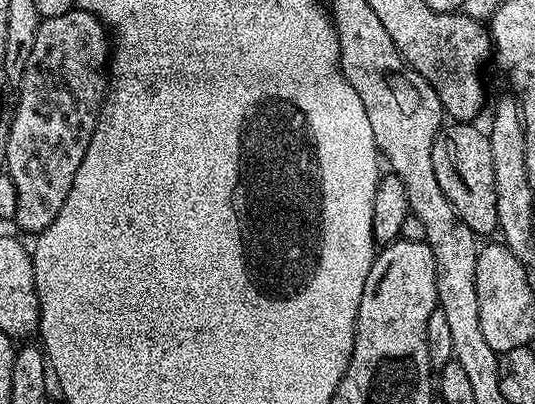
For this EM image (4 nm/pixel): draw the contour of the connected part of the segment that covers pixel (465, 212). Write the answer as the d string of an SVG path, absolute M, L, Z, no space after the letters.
M451 122L439 129L433 142L433 174L449 198L453 210L473 230L484 238L499 227L497 218L497 186L493 182L493 150L489 150L489 135L471 122Z

